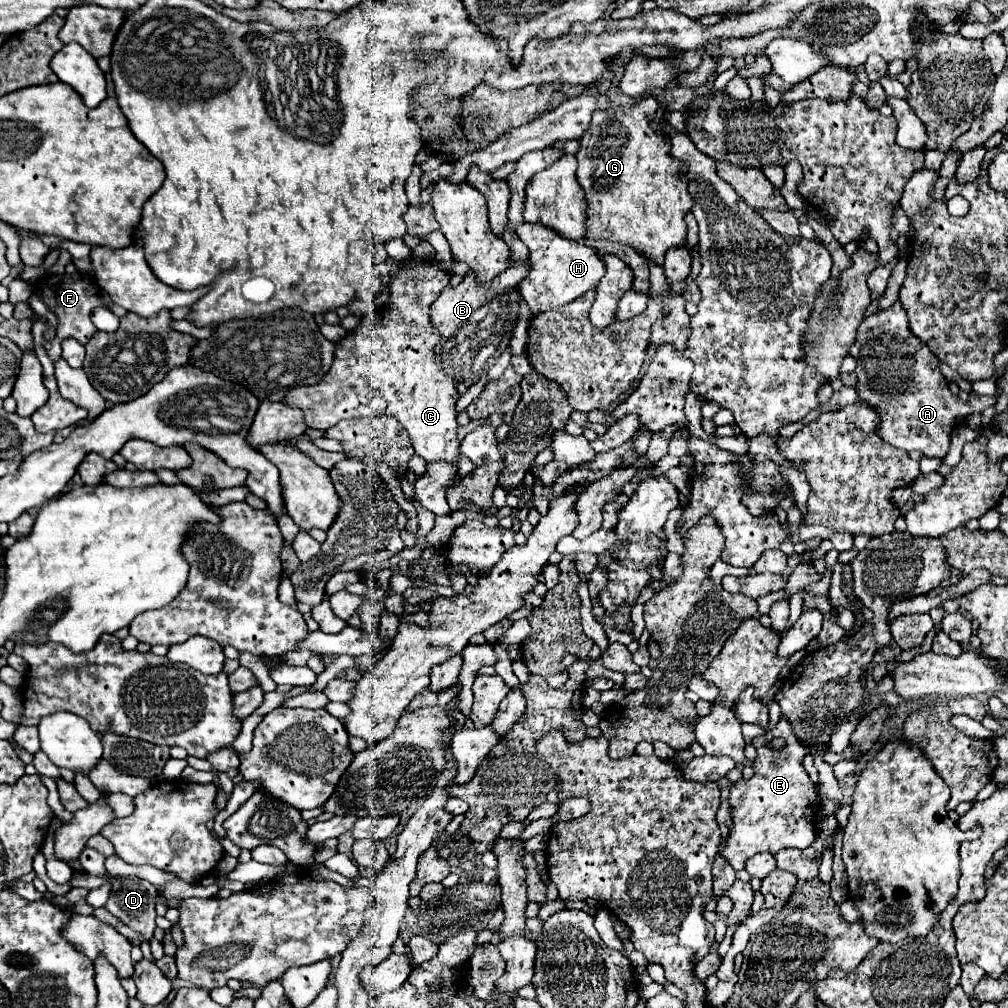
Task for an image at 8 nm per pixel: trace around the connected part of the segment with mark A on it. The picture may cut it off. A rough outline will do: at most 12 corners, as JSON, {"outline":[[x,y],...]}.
{"outline":[[901,302],[861,322],[849,354],[877,434],[943,458],[997,402],[949,392]]}

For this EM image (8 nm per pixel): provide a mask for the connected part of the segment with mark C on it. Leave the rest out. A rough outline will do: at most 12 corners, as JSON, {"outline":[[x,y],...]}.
{"outline":[[399,268],[391,302],[285,396],[309,428],[397,418],[457,464],[459,398],[429,322],[449,272]]}

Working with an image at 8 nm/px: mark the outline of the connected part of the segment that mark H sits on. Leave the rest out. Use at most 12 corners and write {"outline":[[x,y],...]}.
{"outline":[[541,224],[521,294],[535,314],[561,308],[603,278],[601,256]]}

